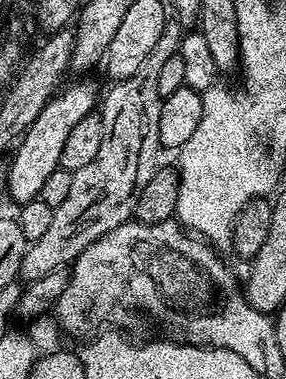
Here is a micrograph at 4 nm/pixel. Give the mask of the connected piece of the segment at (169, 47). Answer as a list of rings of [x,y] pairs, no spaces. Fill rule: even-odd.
[[[178,21],[167,22],[160,41],[156,41],[144,65],[140,65],[132,77],[111,82],[110,88],[104,91],[100,99],[104,125],[104,142],[100,144],[100,153],[96,153],[92,165],[84,165],[84,169],[73,172],[72,189],[64,202],[54,209],[48,230],[27,246],[18,270],[26,283],[48,277],[48,273],[53,271],[69,268],[74,259],[88,249],[88,245],[112,233],[112,229],[131,222],[136,197],[140,189],[148,185],[156,170],[154,158],[160,152],[160,109],[164,98],[156,89],[156,80],[164,61],[179,54],[184,34],[181,26],[183,24]]]

